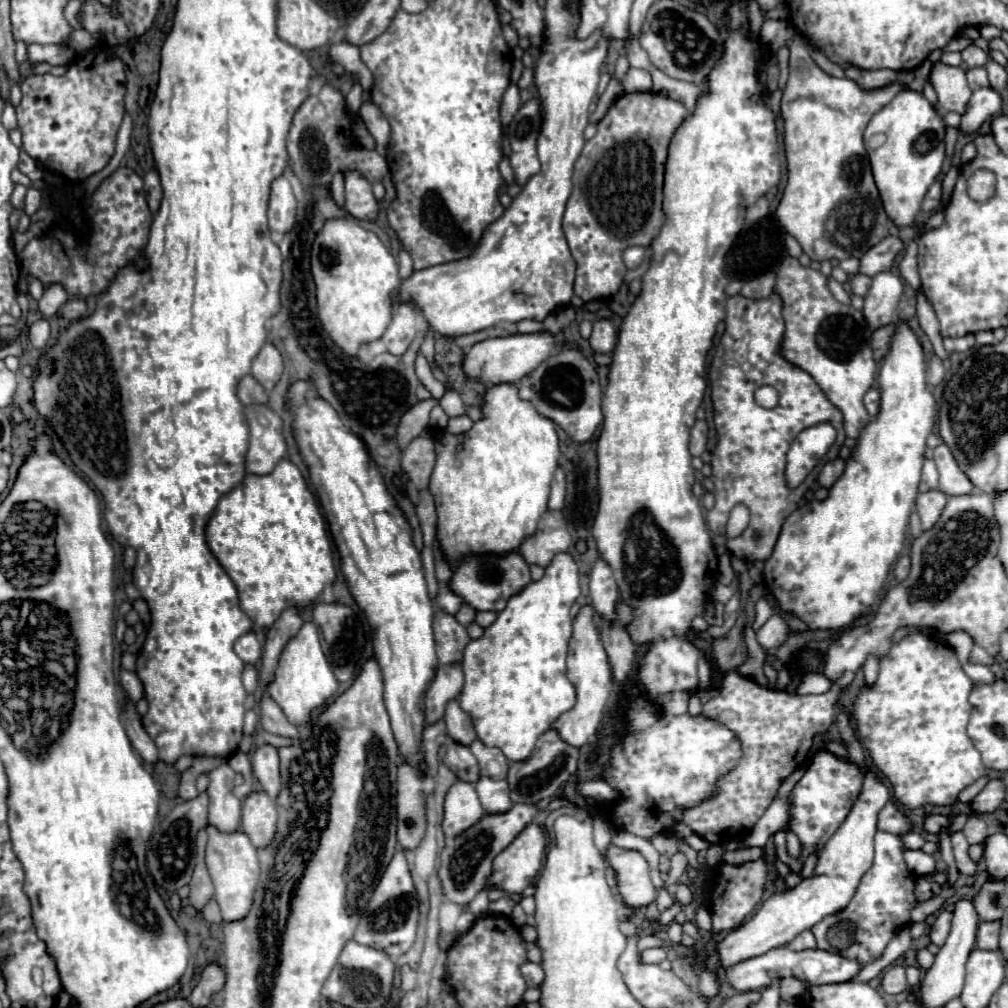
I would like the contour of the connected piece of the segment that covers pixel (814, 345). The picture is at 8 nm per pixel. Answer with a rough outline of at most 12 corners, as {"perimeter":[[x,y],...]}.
{"perimeter":[[785,256],[783,358],[843,412],[849,438],[869,424],[871,328]]}

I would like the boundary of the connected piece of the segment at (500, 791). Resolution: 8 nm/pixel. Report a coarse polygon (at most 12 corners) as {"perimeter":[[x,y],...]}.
{"perimeter":[[481,776],[475,784],[487,814],[511,808],[507,780]]}

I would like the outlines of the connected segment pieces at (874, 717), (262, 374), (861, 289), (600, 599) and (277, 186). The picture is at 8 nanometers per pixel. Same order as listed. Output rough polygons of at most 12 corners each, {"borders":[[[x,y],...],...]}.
{"borders":[[[921,632],[853,706],[909,808],[951,806],[987,772],[975,682]],[[267,342],[253,360],[251,374],[273,390],[283,374],[283,356]],[[855,274],[851,278],[851,292],[865,296],[871,278]],[[597,560],[591,570],[595,612],[611,620],[617,582],[611,568]],[[285,176],[271,184],[269,228],[279,234],[295,224],[297,200]]]}

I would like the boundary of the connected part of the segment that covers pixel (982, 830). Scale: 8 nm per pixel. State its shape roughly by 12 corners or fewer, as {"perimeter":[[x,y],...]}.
{"perimeter":[[969,816],[963,834],[969,844],[983,844],[987,824]]}

